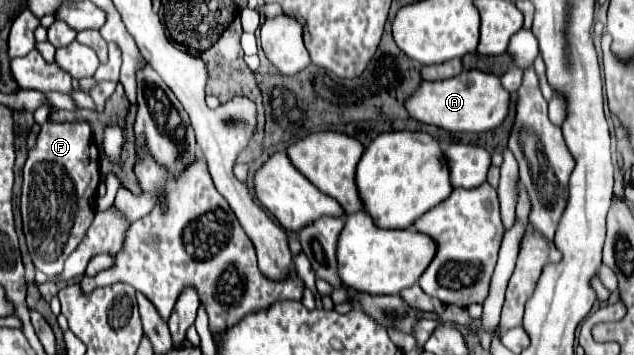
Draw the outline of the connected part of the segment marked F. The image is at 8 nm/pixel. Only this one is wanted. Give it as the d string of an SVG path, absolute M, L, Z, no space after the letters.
M46 120L40 130L38 144L28 152L24 164L24 184L22 184L22 222L28 242L28 250L36 270L44 272L50 280L60 276L66 258L84 240L94 214L96 214L96 188L100 184L100 150L94 144L92 128L86 120L54 124Z

